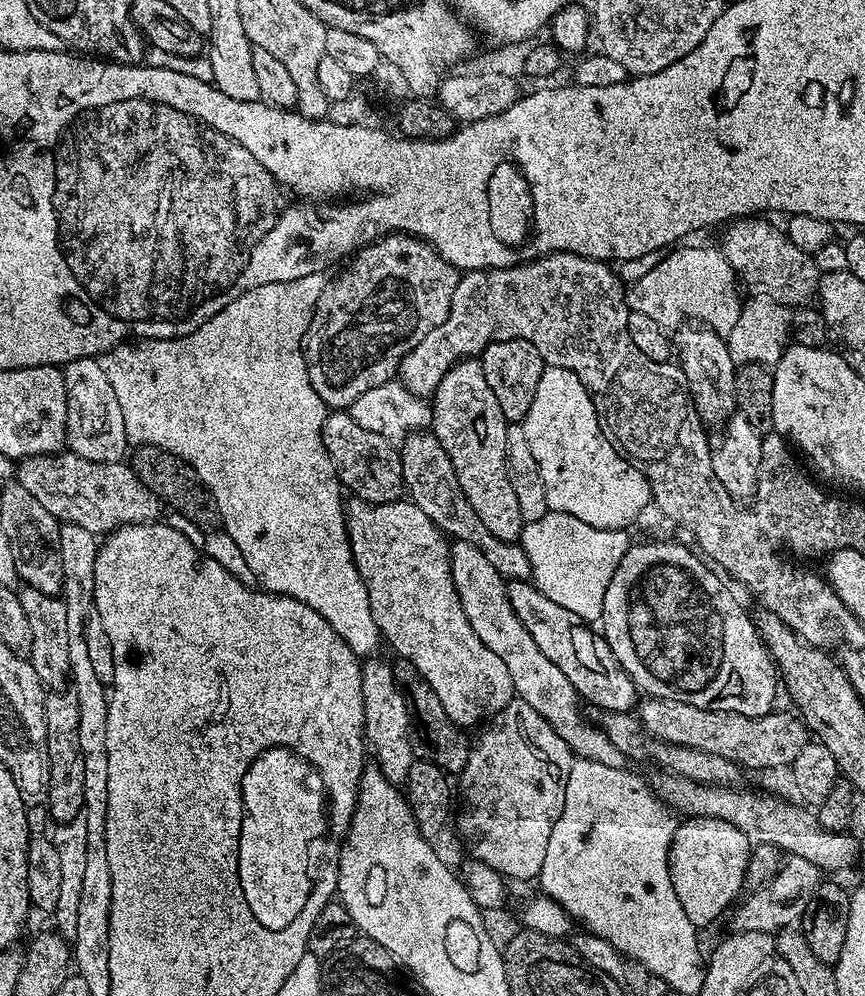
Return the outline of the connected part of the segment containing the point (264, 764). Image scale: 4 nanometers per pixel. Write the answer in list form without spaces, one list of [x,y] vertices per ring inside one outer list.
[[[268,748],[266,751],[261,752],[260,757],[253,760],[252,765],[246,770],[246,774],[242,778],[240,793],[244,803],[242,830],[240,831],[240,841],[238,842],[238,878],[242,886],[242,894],[246,898],[246,906],[250,906],[250,914],[254,914],[254,918],[258,923],[266,926],[266,930],[282,930],[286,926],[290,926],[290,922],[294,922],[294,918],[298,918],[298,914],[302,914],[302,906],[306,906],[306,898],[310,898],[312,893],[314,876],[311,871],[308,873],[308,851],[311,850],[312,843],[323,834],[324,828],[326,832],[329,827],[324,783],[316,767],[308,763],[307,760],[303,760],[291,748]]]

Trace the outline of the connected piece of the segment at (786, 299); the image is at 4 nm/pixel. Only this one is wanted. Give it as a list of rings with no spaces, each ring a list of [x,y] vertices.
[[[736,218],[723,229],[722,251],[726,262],[733,268],[735,279],[749,297],[765,296],[779,304],[804,306],[817,295],[822,273],[818,270],[813,253],[798,250],[790,242],[783,227],[775,228],[768,218]]]

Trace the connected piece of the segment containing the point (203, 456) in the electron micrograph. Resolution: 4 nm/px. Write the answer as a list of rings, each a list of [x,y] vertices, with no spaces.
[[[324,272],[306,274],[306,278],[294,278],[294,282],[270,282],[270,286],[257,286],[246,294],[234,298],[230,306],[218,310],[214,318],[202,322],[198,330],[185,336],[174,336],[171,340],[137,339],[111,348],[99,357],[103,373],[115,391],[115,397],[122,408],[126,434],[133,445],[153,444],[178,458],[182,458],[198,474],[201,484],[212,493],[212,497],[221,509],[226,510],[226,530],[238,546],[242,546],[242,554],[246,558],[246,566],[254,574],[256,584],[263,591],[274,592],[278,596],[289,596],[298,602],[306,602],[310,610],[318,610],[334,630],[346,642],[346,646],[355,648],[357,656],[368,658],[376,647],[381,647],[382,637],[374,622],[374,614],[370,614],[370,598],[368,586],[358,574],[356,563],[352,557],[352,547],[348,541],[348,521],[346,519],[346,500],[340,497],[342,485],[336,476],[334,466],[326,454],[326,446],[322,438],[322,428],[326,415],[326,406],[322,398],[312,389],[308,377],[308,364],[304,360],[302,345],[308,335],[308,327],[312,321],[312,311],[316,308],[318,298],[322,298],[322,290],[326,283]]]

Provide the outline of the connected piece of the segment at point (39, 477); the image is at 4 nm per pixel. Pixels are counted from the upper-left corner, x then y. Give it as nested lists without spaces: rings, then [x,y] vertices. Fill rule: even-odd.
[[[61,450],[51,456],[28,456],[24,460],[19,461],[14,468],[14,480],[15,483],[26,486],[26,491],[28,491],[33,498],[38,498],[38,502],[42,502],[42,506],[46,506],[46,510],[50,510],[50,514],[54,514],[57,520],[67,522],[69,524],[77,524],[78,526],[82,526],[82,530],[90,530],[94,534],[111,533],[113,528],[125,522],[156,522],[161,519],[160,511],[162,511],[162,505],[160,503],[160,499],[136,477],[131,466],[124,462],[91,461],[87,458],[79,457],[78,454],[72,451]]]

